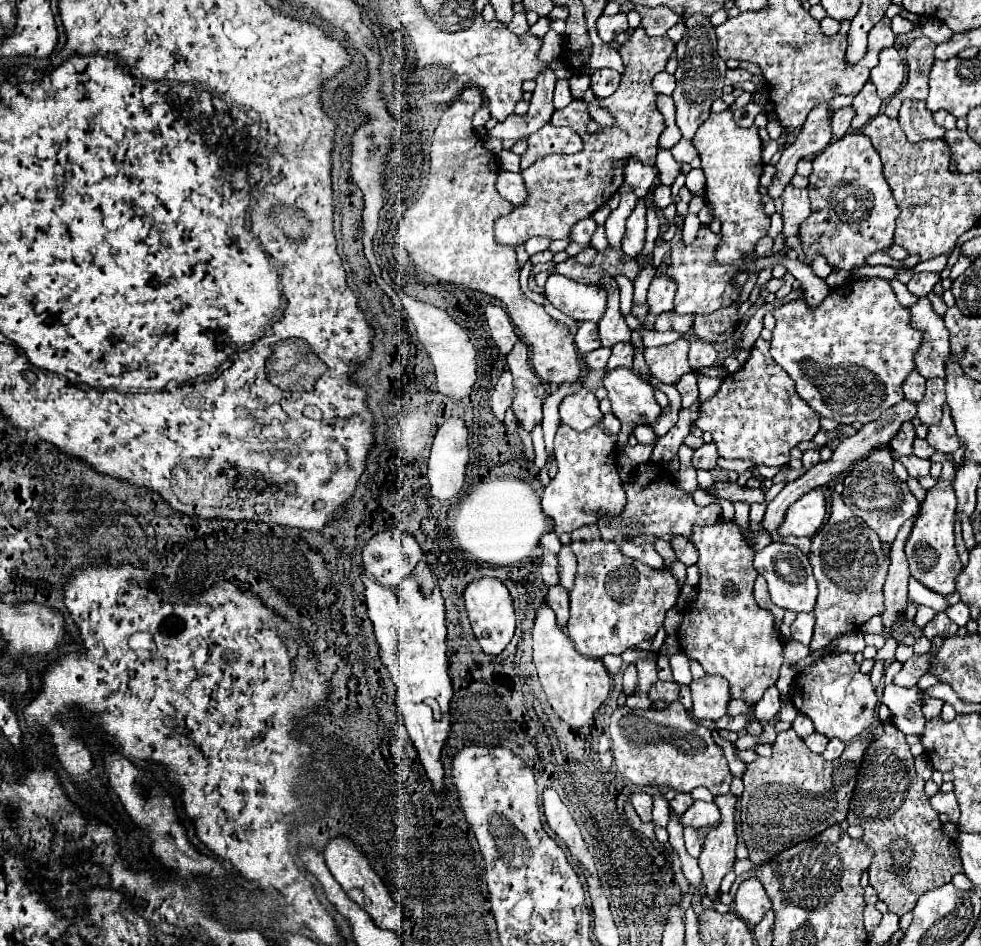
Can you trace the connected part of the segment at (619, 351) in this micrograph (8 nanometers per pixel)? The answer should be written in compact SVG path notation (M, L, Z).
M618 343L612 347L612 357L608 361L606 371L612 371L616 367L632 367L632 357L634 357L634 347L632 343Z

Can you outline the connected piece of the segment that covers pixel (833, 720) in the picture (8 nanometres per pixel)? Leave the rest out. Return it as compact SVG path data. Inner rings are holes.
M828 653L816 663L800 671L790 687L792 705L812 719L816 733L828 739L840 739L844 743L860 737L874 723L878 707L876 691L870 683L870 675L860 671L852 653Z

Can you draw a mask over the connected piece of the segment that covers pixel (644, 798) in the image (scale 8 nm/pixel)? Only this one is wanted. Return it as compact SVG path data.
M642 791L634 793L632 805L634 805L634 809L642 821L652 821L652 797L648 793L642 793Z

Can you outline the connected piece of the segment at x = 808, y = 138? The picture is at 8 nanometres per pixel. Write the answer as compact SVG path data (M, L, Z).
M822 103L814 107L806 119L806 123L800 129L800 135L796 141L782 151L780 161L776 163L776 173L774 179L768 187L768 195L772 201L776 201L784 187L790 183L790 179L796 175L796 163L804 157L818 155L828 147L832 141L832 131L830 131L830 105Z

